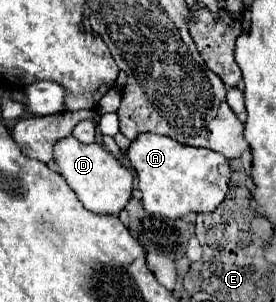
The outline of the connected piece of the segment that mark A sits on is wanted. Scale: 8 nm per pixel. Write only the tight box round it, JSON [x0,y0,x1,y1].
[126,133,232,219]

